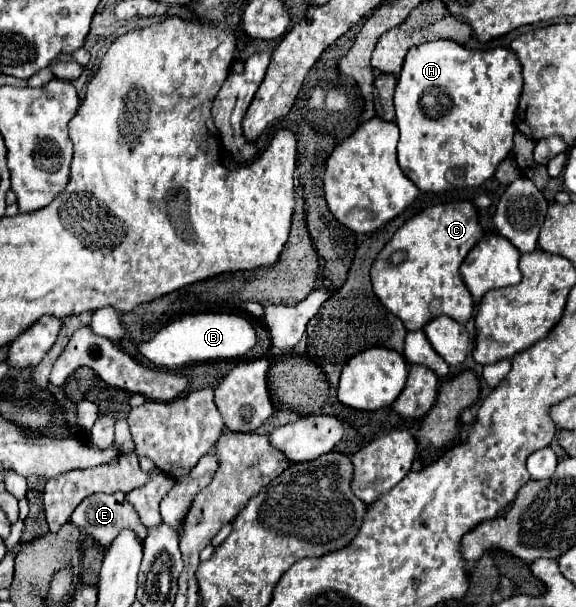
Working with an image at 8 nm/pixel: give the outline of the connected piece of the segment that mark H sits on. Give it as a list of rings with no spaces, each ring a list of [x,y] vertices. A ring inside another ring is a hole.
[[[434,40],[410,48],[394,92],[396,126],[400,128],[398,166],[418,188],[422,188],[422,192],[448,192],[442,188],[460,190],[484,184],[512,152],[520,94],[520,62],[510,50],[468,50],[450,40]]]

